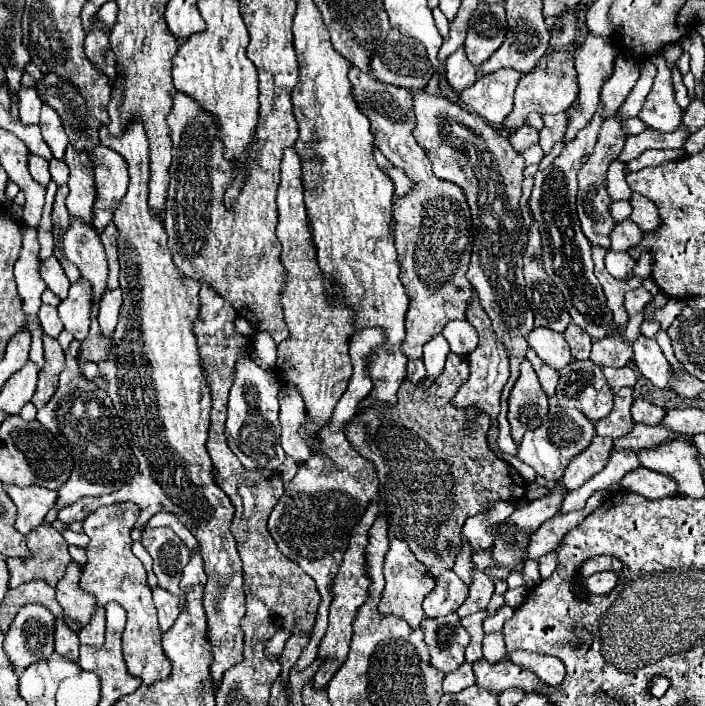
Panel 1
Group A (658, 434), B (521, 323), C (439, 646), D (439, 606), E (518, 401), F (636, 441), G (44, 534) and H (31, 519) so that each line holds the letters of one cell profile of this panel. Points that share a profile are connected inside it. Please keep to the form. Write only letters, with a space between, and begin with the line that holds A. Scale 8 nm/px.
A F
B
C
D
E
G
H

